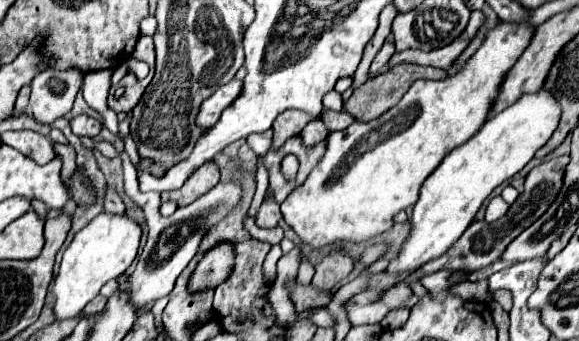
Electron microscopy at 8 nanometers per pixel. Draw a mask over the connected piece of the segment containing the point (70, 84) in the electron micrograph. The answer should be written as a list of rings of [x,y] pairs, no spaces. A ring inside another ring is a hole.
[[[44,71],[32,81],[32,95],[28,113],[40,123],[52,123],[64,117],[82,87],[80,73],[72,71]]]

